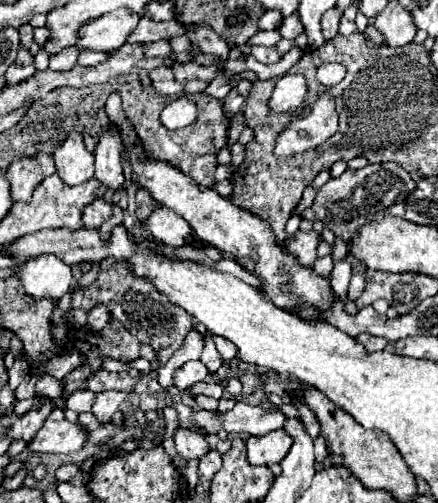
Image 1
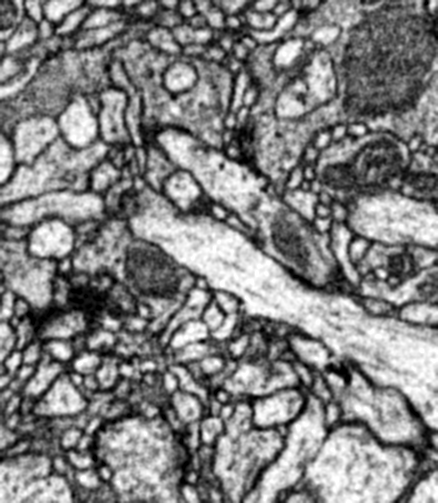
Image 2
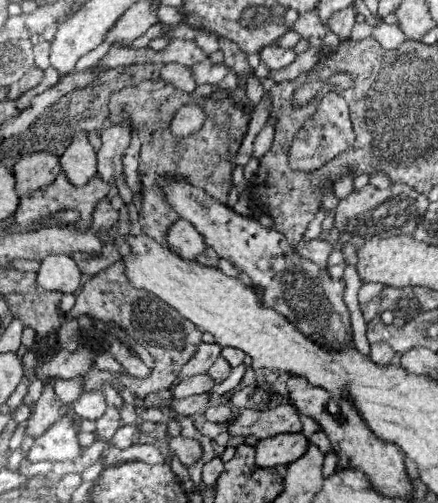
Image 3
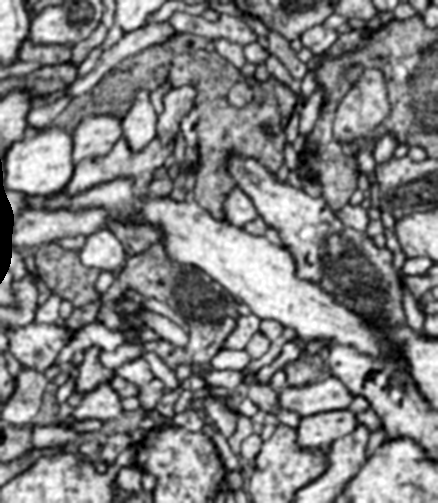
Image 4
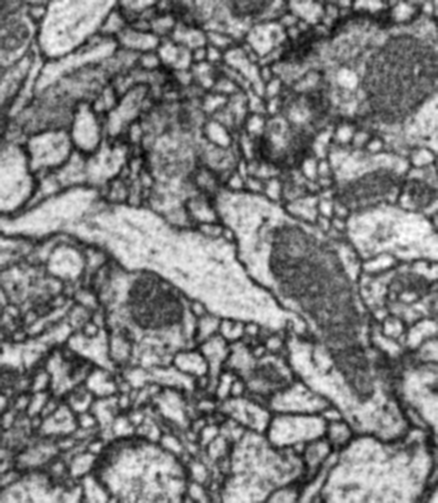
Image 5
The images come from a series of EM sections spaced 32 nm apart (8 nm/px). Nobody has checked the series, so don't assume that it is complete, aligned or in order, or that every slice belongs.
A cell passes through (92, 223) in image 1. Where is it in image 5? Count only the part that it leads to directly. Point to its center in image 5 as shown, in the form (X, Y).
(119, 193)

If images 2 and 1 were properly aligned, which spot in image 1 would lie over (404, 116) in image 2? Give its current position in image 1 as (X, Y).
(406, 151)

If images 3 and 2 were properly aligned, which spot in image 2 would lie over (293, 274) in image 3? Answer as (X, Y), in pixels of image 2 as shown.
(280, 219)

